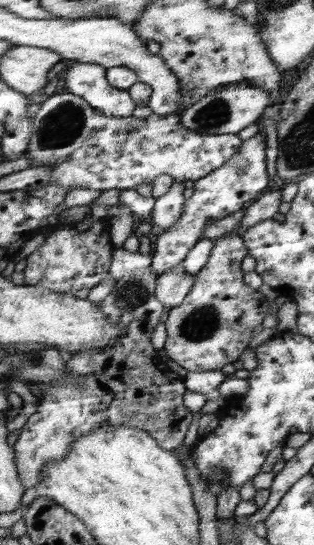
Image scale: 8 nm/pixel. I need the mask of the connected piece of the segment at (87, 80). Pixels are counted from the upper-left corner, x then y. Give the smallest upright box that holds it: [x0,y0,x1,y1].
[60,60,135,117]

